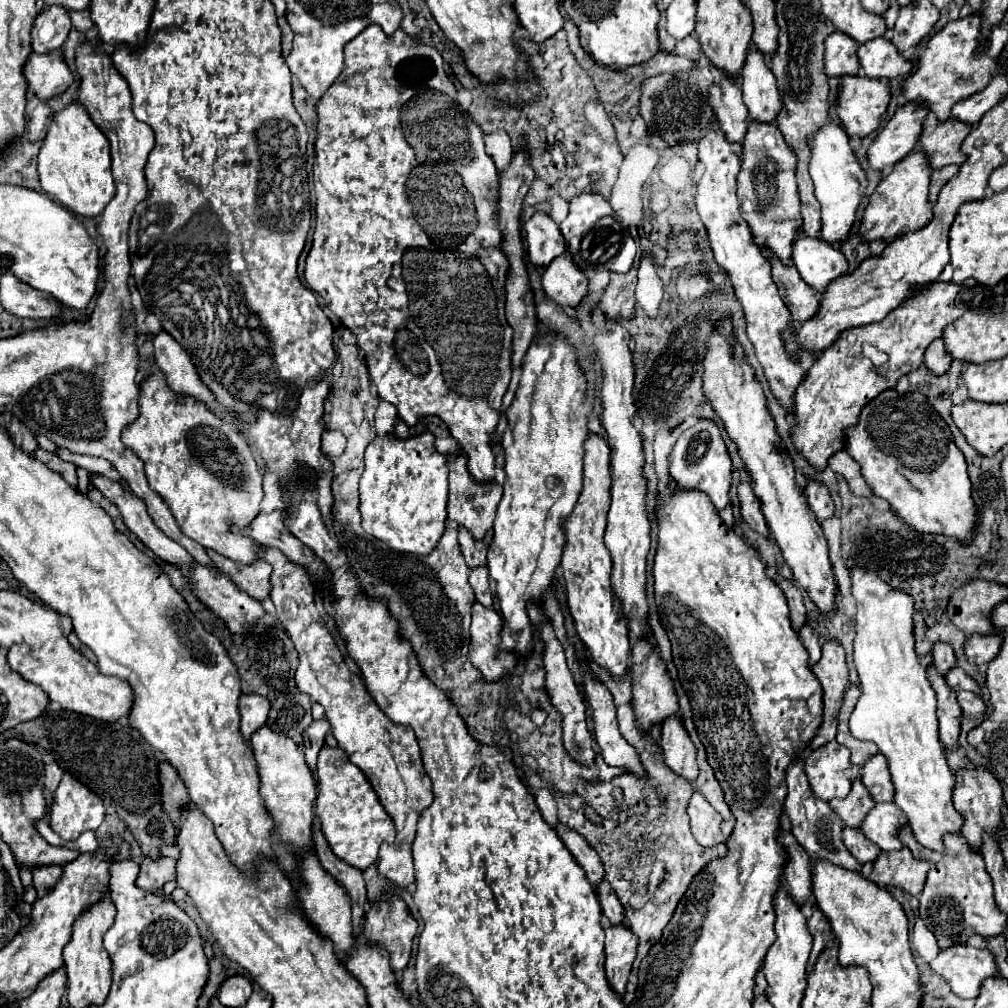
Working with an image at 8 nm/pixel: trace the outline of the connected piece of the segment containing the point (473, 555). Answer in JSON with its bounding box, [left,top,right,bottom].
[459,528,493,568]

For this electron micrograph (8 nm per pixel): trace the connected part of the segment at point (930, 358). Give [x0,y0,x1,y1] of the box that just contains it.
[925,338,951,376]

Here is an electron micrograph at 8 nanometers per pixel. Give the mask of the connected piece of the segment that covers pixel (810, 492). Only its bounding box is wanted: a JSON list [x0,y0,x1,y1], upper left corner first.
[805,482,835,524]

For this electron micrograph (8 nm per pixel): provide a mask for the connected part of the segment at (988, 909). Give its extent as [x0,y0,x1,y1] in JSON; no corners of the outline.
[899,824,1005,948]

